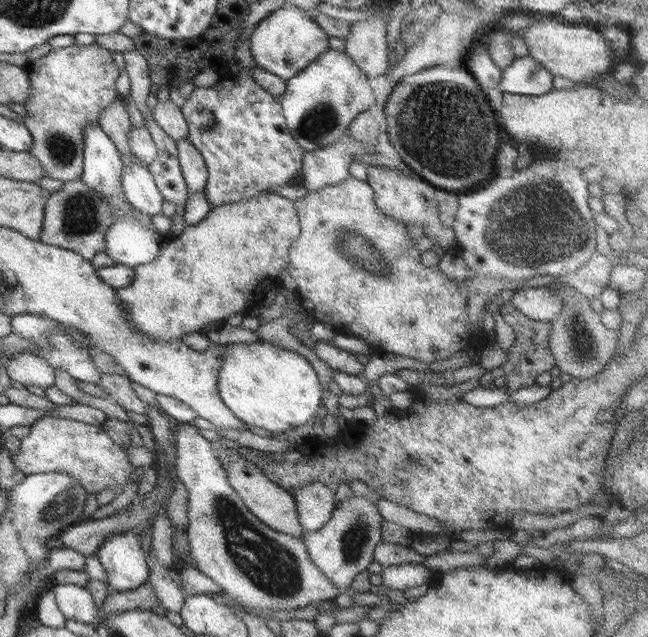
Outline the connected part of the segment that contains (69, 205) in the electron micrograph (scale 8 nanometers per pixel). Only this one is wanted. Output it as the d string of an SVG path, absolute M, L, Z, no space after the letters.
M71 180L64 187L51 193L45 207L43 228L39 242L67 249L80 254L88 263L94 256L106 249L106 230L112 226L116 214L101 196L90 190L81 181Z

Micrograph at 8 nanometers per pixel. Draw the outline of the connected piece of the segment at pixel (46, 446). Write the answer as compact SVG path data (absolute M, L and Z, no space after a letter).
M47 415L31 424L29 435L21 439L17 452L11 454L16 468L25 475L68 473L81 484L80 488L84 488L88 496L98 495L104 490L114 490L118 496L128 488L135 467L126 462L126 457L127 453L110 440L101 426Z

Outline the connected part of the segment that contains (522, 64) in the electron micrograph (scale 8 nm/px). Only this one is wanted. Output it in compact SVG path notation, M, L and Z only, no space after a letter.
M515 57L497 85L503 93L540 96L553 89L553 74L533 58Z

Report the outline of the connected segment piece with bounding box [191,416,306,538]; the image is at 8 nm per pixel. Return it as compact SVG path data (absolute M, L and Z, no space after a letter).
M197 416L191 422L191 425L196 427L196 430L206 440L214 444L215 454L218 460L222 462L222 466L224 466L231 488L244 501L244 504L250 509L250 512L254 516L257 516L266 526L272 528L272 530L294 538L302 538L306 532L303 524L300 524L295 498L280 488L276 483L268 480L255 464L235 454L233 448L221 446L222 438L219 436L218 430L216 430L217 426L214 426L209 420Z

